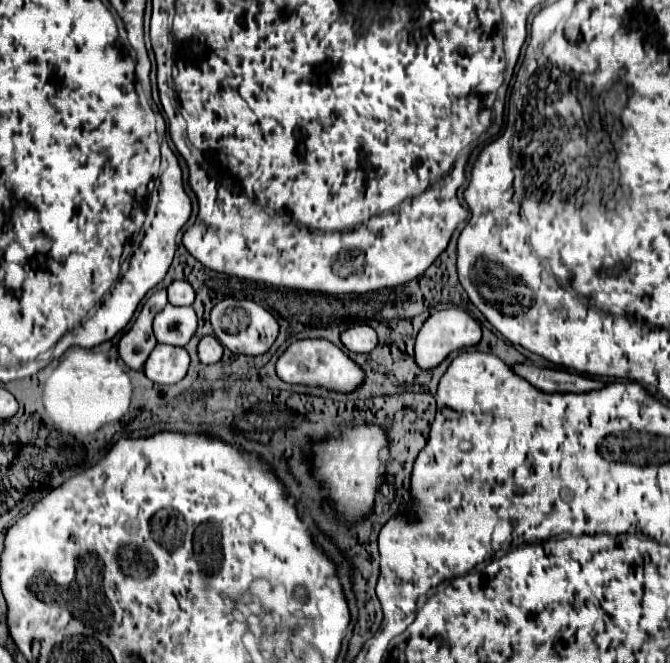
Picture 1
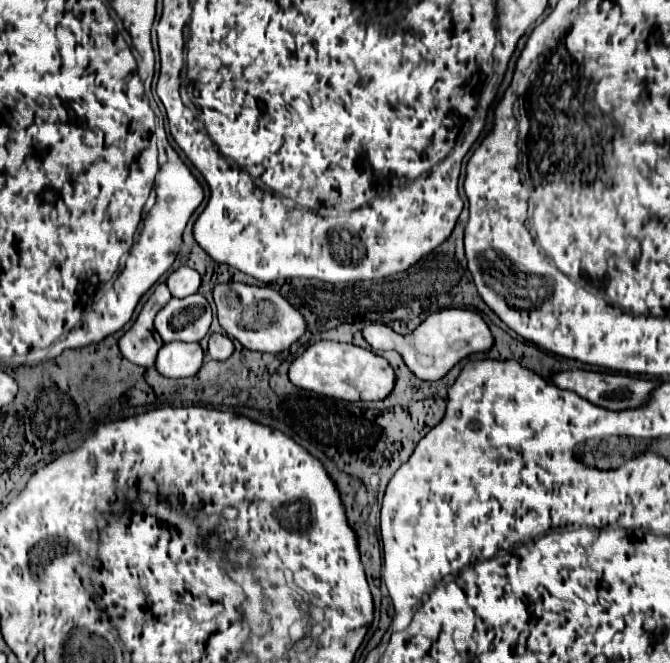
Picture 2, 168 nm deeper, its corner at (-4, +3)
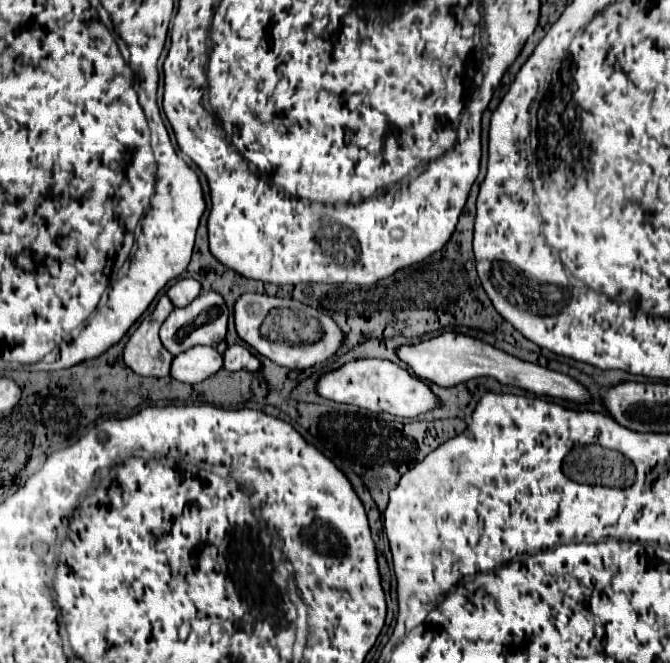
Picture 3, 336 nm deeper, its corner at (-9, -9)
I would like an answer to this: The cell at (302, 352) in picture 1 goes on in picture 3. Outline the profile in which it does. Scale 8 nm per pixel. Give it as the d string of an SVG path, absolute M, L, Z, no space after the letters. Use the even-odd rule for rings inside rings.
M389 360L347 362L341 368L325 374L317 384L317 392L323 398L341 404L353 404L371 412L389 412L393 416L407 416L407 418L421 416L441 406L441 400L437 398L437 394L433 394L433 390L425 380L419 380L415 374L409 374L409 370Z

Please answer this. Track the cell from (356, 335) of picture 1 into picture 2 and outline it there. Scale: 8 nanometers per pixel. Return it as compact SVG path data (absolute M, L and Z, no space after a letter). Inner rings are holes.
M444 308L436 314L430 314L412 334L400 336L392 332L384 324L368 324L362 330L364 340L372 346L376 352L386 350L398 350L404 356L406 366L422 380L440 380L444 374L452 370L456 362L466 358L468 354L486 352L492 346L492 334L482 320L482 316L468 308Z

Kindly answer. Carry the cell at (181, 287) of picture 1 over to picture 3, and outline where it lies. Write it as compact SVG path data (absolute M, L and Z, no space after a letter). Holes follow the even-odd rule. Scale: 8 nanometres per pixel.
M181 278L177 280L169 290L167 290L167 296L169 300L177 306L177 308L183 308L187 304L191 304L197 296L201 294L201 284L193 278Z

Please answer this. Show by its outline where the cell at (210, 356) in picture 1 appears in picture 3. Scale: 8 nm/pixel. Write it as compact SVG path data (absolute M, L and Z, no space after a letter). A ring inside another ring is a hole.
M239 344L229 346L223 356L225 356L225 368L233 370L233 372L235 370L257 370L261 366L259 358L251 350L247 350L245 346L239 346Z

